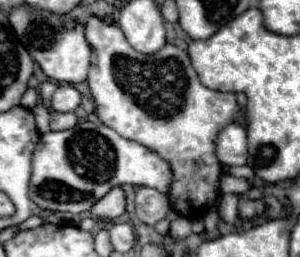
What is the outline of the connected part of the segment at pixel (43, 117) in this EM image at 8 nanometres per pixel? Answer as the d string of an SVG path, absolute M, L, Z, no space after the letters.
M41 104L41 106L35 106L33 108L33 114L35 114L35 120L37 120L37 128L39 132L49 132L49 112L47 108Z

